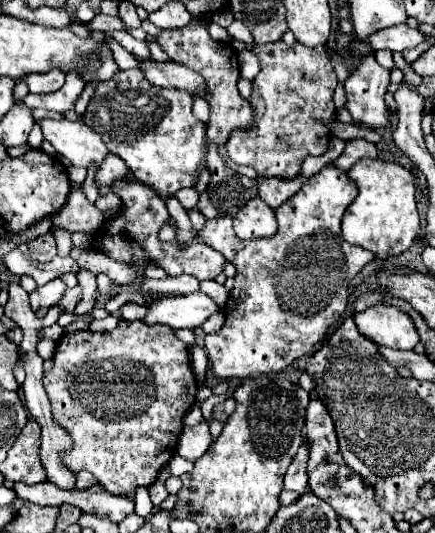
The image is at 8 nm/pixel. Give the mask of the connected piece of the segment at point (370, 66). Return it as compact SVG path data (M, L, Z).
M368 55L346 79L346 109L356 123L364 123L370 129L384 129L390 125L390 109L384 101L388 83L390 71L380 67L374 55Z

